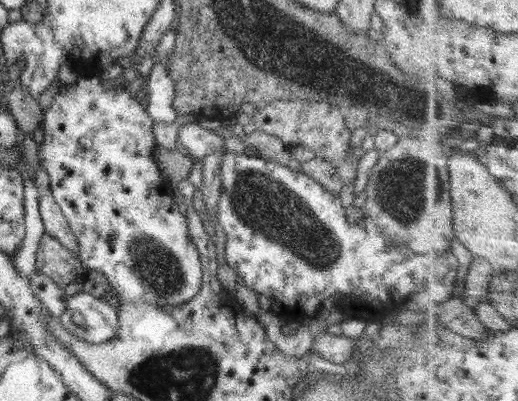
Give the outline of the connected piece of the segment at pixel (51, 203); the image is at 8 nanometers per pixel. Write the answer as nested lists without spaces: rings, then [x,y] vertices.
[[[52,194],[39,197],[39,210],[44,222],[45,233],[58,238],[64,247],[72,250],[78,255],[78,241],[76,235],[72,233],[64,214],[60,211],[60,206],[54,200]]]

